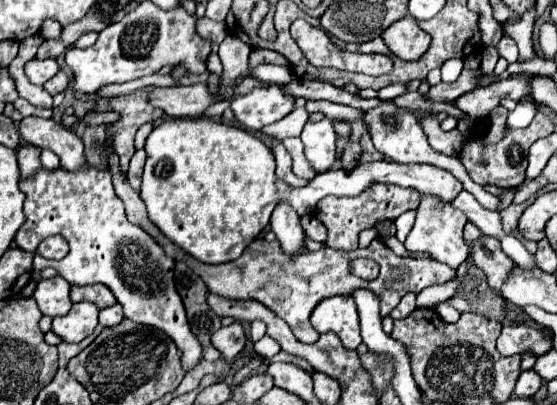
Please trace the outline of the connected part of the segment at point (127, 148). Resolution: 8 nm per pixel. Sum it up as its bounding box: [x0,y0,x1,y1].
[100,87,164,175]

